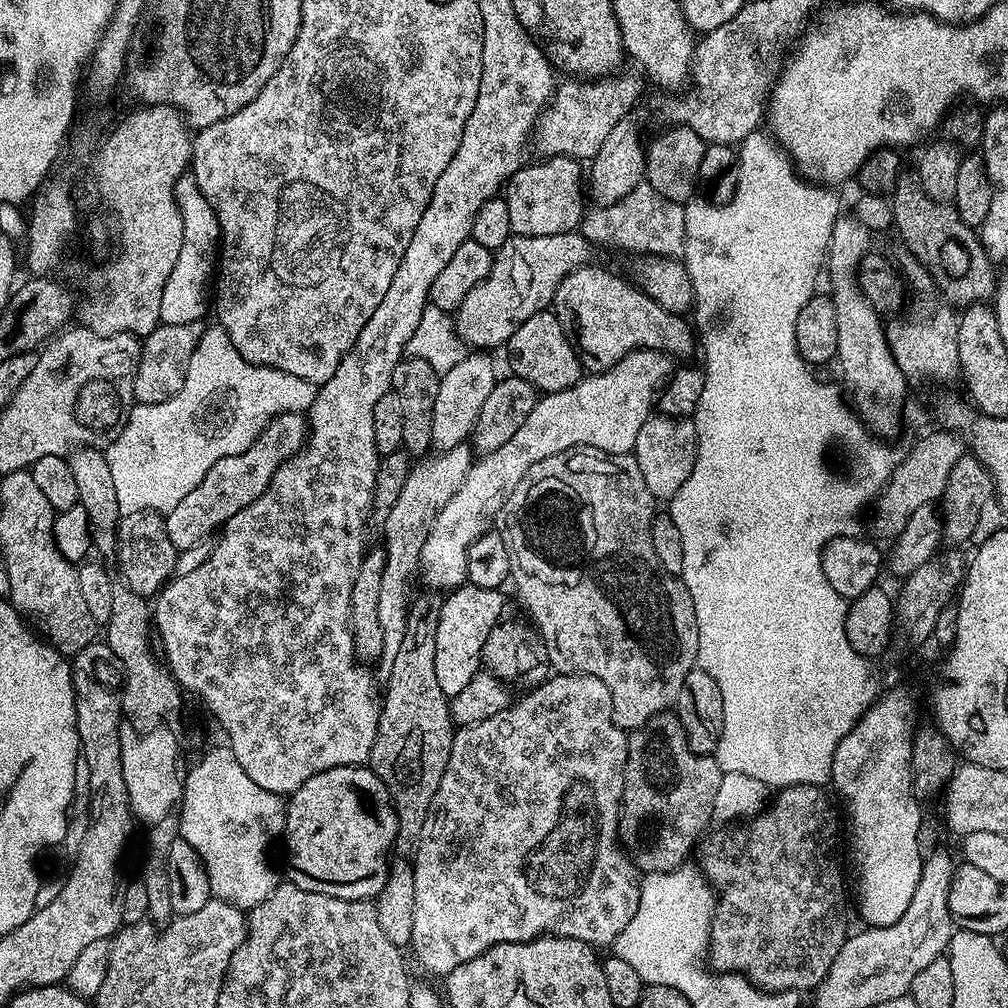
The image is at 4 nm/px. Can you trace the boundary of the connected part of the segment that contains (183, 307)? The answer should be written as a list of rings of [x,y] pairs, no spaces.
[[[191,174],[180,177],[176,183],[176,201],[184,223],[182,254],[174,262],[174,270],[162,294],[161,324],[185,324],[195,320],[203,321],[204,311],[210,308],[210,285],[214,280],[214,269],[218,264],[218,249],[221,247],[218,218],[206,202],[202,190],[198,190],[196,180]]]

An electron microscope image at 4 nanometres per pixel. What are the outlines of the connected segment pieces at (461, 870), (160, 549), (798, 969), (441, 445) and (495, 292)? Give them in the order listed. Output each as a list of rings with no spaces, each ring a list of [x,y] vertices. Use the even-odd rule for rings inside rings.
[[[556,674],[521,696],[524,697],[517,704],[516,701],[509,703],[508,708],[498,710],[494,718],[455,729],[450,758],[446,762],[442,782],[438,782],[438,794],[434,794],[426,814],[426,826],[422,826],[422,838],[418,842],[414,862],[414,934],[410,951],[426,971],[439,978],[448,977],[454,966],[462,966],[462,962],[478,958],[478,954],[496,944],[526,942],[537,936],[572,936],[593,946],[615,945],[616,936],[626,930],[630,918],[634,918],[634,910],[638,910],[642,876],[624,851],[618,835],[629,733],[614,722],[612,699],[610,690],[606,690],[606,682],[593,676]]]
[[[129,512],[121,515],[116,531],[116,554],[114,563],[120,567],[123,583],[134,594],[152,598],[165,584],[173,579],[176,571],[177,550],[166,534],[164,516],[159,512]]]
[[[795,784],[789,788],[781,788],[771,797],[770,803],[755,816],[728,826],[725,832],[716,832],[708,841],[699,845],[700,861],[698,867],[705,880],[712,885],[716,895],[716,910],[712,914],[712,929],[708,931],[707,963],[713,972],[735,972],[737,976],[745,976],[754,987],[764,992],[799,992],[815,989],[823,982],[834,958],[838,958],[838,950],[842,950],[845,940],[850,935],[848,928],[848,908],[850,912],[850,896],[844,893],[844,872],[840,869],[840,860],[836,857],[836,812],[828,801],[823,787],[815,784]]]
[[[468,354],[449,373],[440,378],[438,398],[434,398],[434,430],[432,448],[445,452],[465,443],[478,422],[478,413],[486,403],[490,390],[498,379],[496,368],[488,354]]]
[[[579,231],[566,234],[546,234],[545,236],[518,236],[513,235],[501,248],[495,249],[492,269],[490,274],[460,304],[454,313],[456,332],[472,350],[492,350],[507,345],[508,339],[518,330],[526,318],[534,318],[534,314],[545,311],[552,304],[554,294],[566,278],[574,270],[585,267],[589,263],[588,251],[590,245],[588,239]]]

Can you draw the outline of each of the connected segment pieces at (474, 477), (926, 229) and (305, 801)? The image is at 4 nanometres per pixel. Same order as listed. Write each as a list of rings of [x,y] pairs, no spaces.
[[[639,348],[637,352],[626,354],[612,368],[605,372],[594,372],[585,375],[577,384],[566,390],[558,390],[541,395],[536,401],[534,410],[526,414],[526,422],[518,426],[518,431],[507,440],[494,454],[480,456],[470,466],[466,474],[466,482],[458,486],[458,494],[442,506],[438,518],[434,518],[434,526],[430,526],[430,534],[426,538],[426,546],[422,546],[419,579],[425,580],[432,590],[451,590],[460,587],[468,579],[467,554],[470,546],[483,532],[489,531],[492,524],[497,523],[503,513],[504,503],[514,494],[518,482],[542,458],[550,458],[559,452],[568,452],[572,448],[593,448],[611,456],[627,456],[635,449],[638,442],[638,430],[653,415],[657,407],[660,392],[668,385],[668,379],[674,371],[673,357],[666,352],[655,352],[649,348]]]
[[[901,175],[890,197],[894,228],[895,231],[900,231],[900,236],[908,247],[907,251],[928,269],[935,291],[941,292],[949,305],[963,310],[972,304],[991,301],[998,272],[992,259],[988,257],[977,229],[966,226],[951,203],[927,196],[920,189],[919,183],[909,176]]]
[[[338,766],[334,770],[326,770],[322,774],[314,774],[302,784],[297,792],[291,793],[286,804],[284,814],[284,831],[282,841],[288,851],[288,876],[287,883],[302,886],[302,890],[314,890],[318,894],[330,894],[334,898],[346,898],[347,900],[372,900],[382,890],[388,877],[388,865],[392,844],[396,840],[396,811],[392,809],[392,799],[386,790],[386,786],[376,777],[375,772],[368,766]]]

